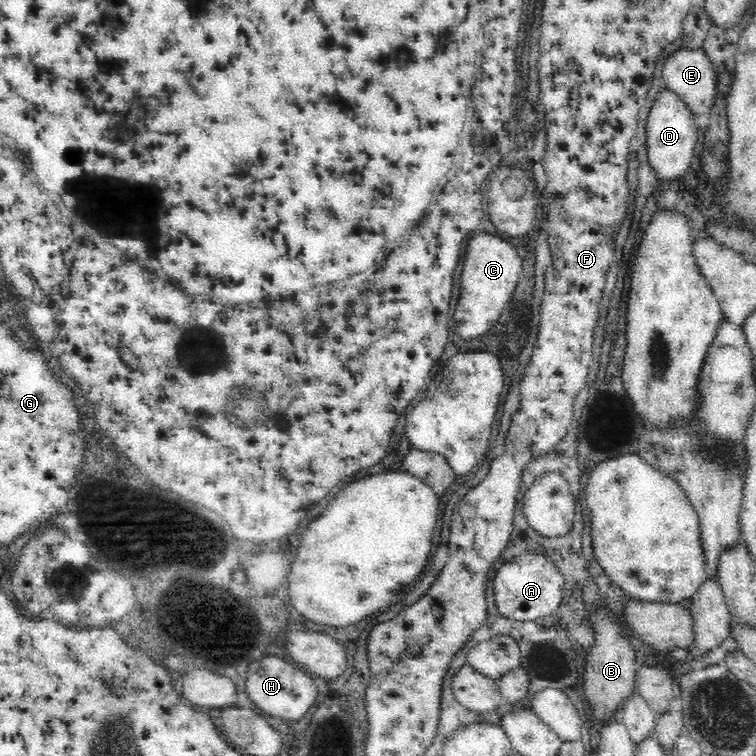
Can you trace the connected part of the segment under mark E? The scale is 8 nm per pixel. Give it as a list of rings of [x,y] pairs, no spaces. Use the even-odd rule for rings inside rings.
[[[678,48],[662,63],[661,81],[666,90],[673,92],[688,108],[695,120],[695,125],[702,132],[707,127],[708,117],[714,104],[716,94],[717,73],[710,63],[710,59],[702,48],[700,50],[688,50]]]

